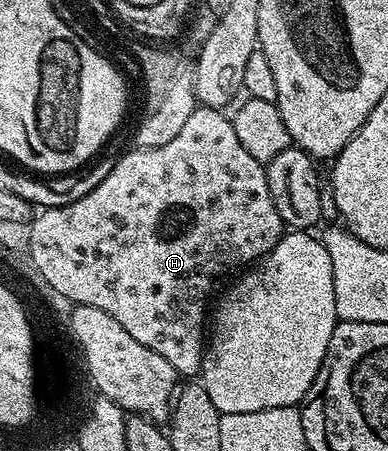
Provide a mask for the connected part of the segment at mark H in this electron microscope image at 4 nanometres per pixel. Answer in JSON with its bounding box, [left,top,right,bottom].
[28,106,284,378]

